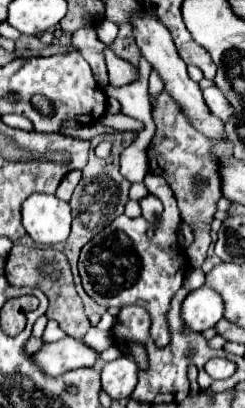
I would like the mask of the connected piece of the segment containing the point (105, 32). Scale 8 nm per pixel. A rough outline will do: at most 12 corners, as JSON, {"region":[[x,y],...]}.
{"region":[[103,20],[95,26],[97,38],[111,46],[117,36],[117,24]]}

